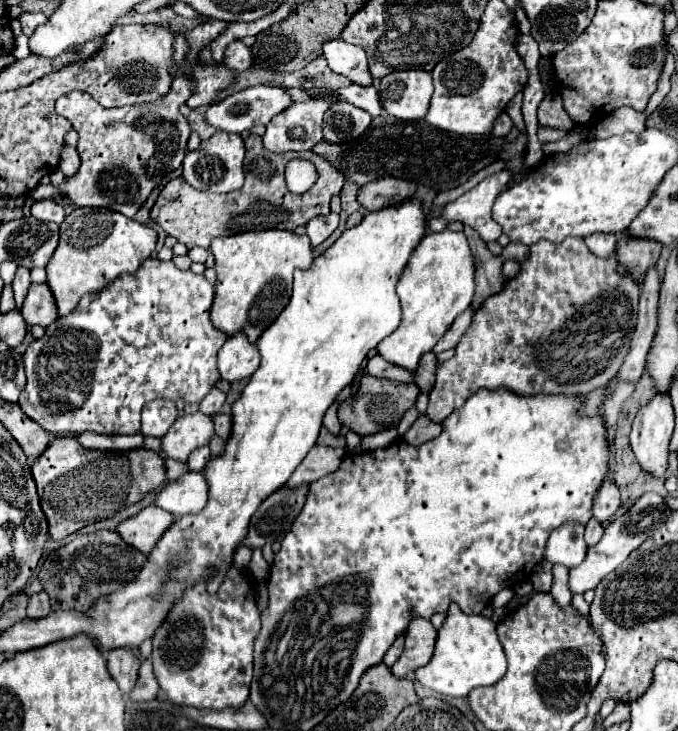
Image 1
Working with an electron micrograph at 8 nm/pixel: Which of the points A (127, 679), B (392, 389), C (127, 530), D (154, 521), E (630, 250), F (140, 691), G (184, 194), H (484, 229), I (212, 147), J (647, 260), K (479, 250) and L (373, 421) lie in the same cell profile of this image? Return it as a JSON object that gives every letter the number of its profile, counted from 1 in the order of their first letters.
{"A":1,"B":2,"C":3,"D":3,"E":4,"F":5,"G":6,"H":7,"I":8,"J":4,"K":9,"L":2}

